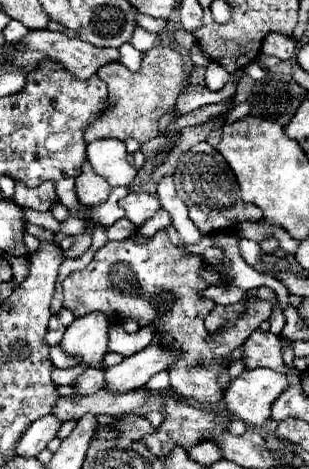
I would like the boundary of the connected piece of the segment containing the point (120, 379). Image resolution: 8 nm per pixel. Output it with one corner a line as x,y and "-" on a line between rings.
156,336
152,340
152,344
134,354
124,358
120,364
106,368
106,390
110,390
112,394
120,394
120,392
128,392
128,390
138,390
140,386
144,386
156,372
160,370
168,370
168,366
176,360
176,354
164,350
160,346
160,338

